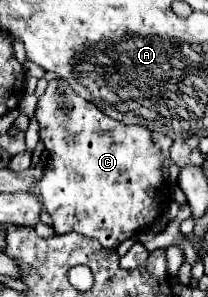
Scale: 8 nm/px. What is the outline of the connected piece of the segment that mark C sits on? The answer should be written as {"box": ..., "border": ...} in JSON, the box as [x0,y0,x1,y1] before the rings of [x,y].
{"box":[35,80,171,248],"border":[[[51,80],[47,90],[39,98],[35,118],[39,124],[39,136],[49,152],[49,160],[43,172],[41,196],[47,212],[53,218],[55,234],[77,232],[99,240],[103,248],[117,248],[123,240],[147,230],[169,206],[171,190],[163,178],[163,156],[151,140],[151,132],[139,126],[127,126],[105,116],[95,104],[83,100],[63,80]]]}

